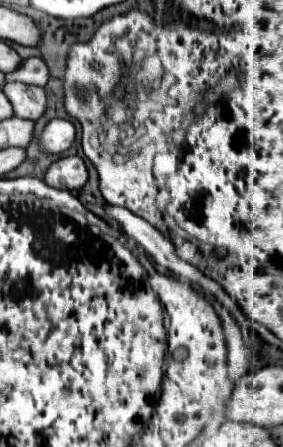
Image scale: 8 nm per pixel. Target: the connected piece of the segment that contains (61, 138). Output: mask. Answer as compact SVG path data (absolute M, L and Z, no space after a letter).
M51 119L37 137L39 149L51 155L67 151L73 145L73 141L75 141L75 125L67 119Z

